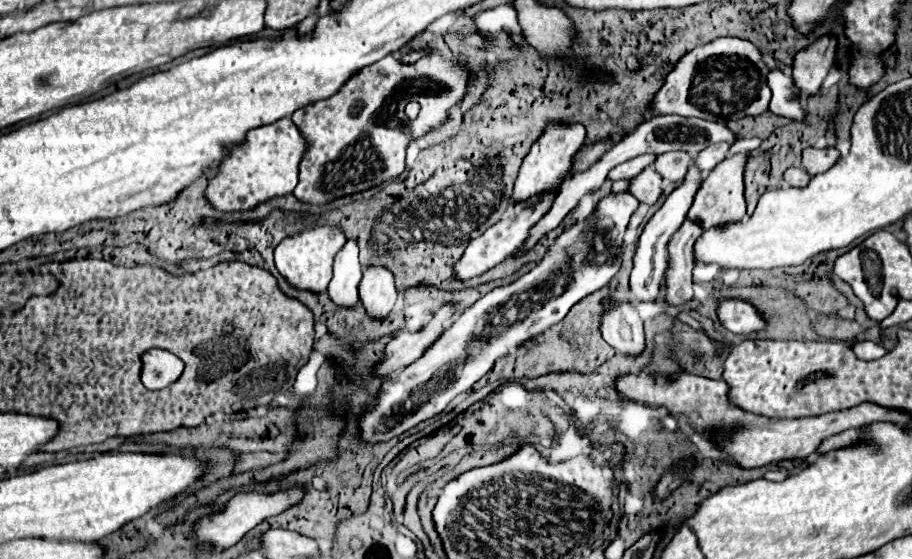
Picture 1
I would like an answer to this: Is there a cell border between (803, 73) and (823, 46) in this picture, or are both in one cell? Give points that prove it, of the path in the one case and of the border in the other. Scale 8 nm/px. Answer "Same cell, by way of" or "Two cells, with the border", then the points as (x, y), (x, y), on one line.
Same cell, by way of (812, 51)

